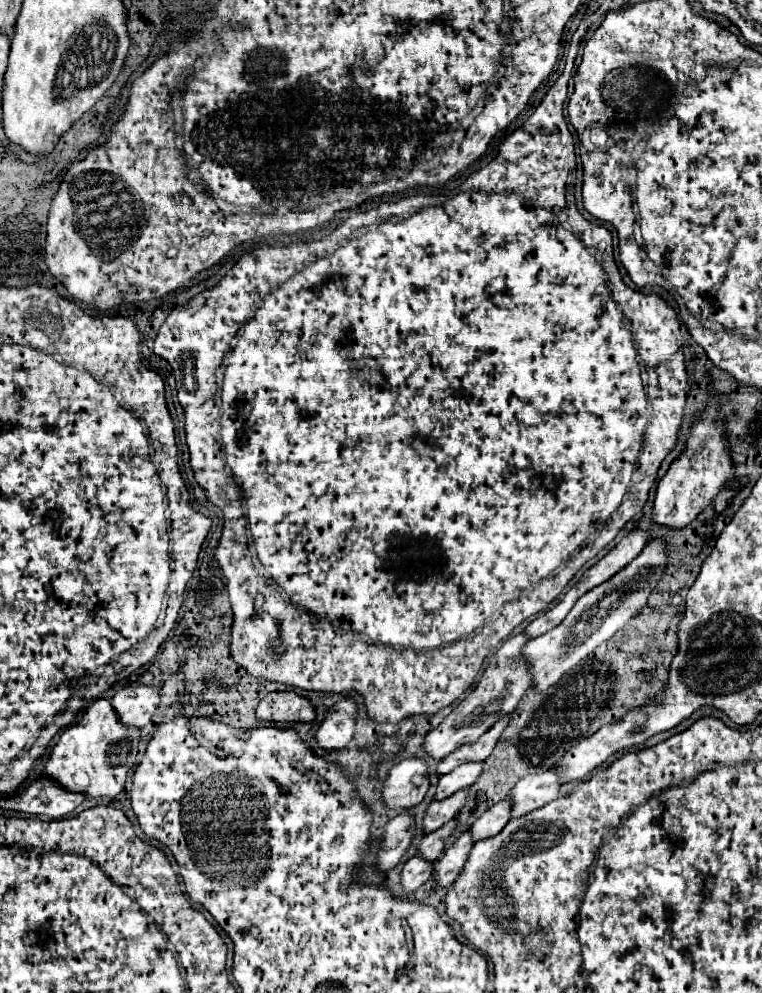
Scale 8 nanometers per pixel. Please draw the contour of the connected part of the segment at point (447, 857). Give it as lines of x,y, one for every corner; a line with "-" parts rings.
463,832
445,852
439,860
433,862
433,880
441,888
449,888
451,882
457,878
457,874
465,866
465,858
473,846
473,840
469,838
469,832

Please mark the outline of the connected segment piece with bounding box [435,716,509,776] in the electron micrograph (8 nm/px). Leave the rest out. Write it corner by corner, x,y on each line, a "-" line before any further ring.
509,716
501,718
501,722
495,722
477,742
473,744
463,744
459,746
453,754
449,754
447,758
443,758
439,764
437,764
437,776
443,776
443,774
449,774
453,768
465,764
465,762
483,762
495,748
499,736
503,734
505,726
509,722

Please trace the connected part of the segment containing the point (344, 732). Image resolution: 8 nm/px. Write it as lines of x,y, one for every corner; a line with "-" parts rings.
343,698
333,708
329,708
315,732
317,744
329,752
345,748
355,732
355,712
357,706
351,698

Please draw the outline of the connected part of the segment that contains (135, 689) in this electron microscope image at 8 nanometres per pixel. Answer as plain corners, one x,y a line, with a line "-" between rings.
133,684
117,690
111,698
111,706
115,708
119,720
125,726
143,730
151,722
151,716
155,714
159,700
161,698
157,686

